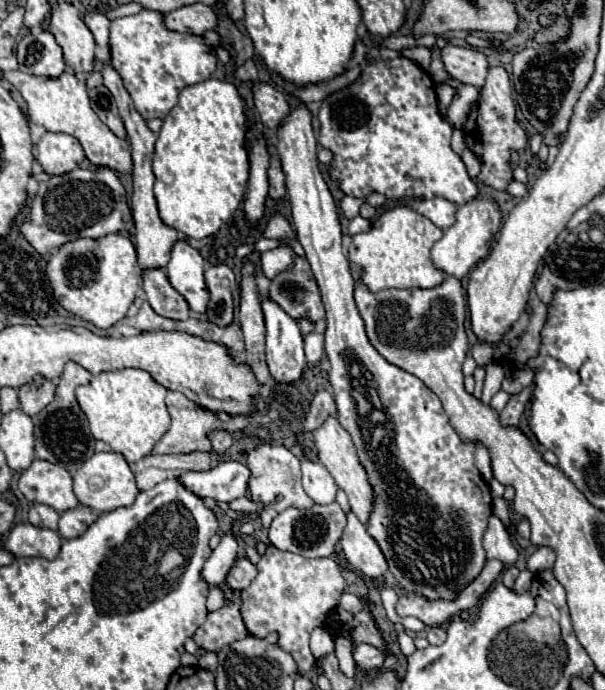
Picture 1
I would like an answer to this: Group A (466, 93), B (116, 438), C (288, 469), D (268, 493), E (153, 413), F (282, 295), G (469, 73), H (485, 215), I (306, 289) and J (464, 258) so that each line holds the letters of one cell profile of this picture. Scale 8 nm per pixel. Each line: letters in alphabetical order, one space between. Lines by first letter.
A
B E
C D
F I
G
H J

